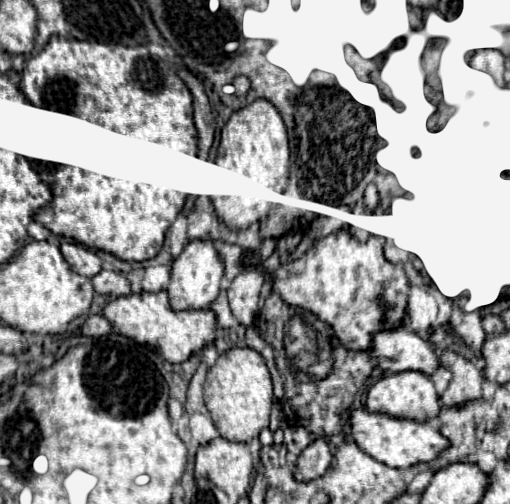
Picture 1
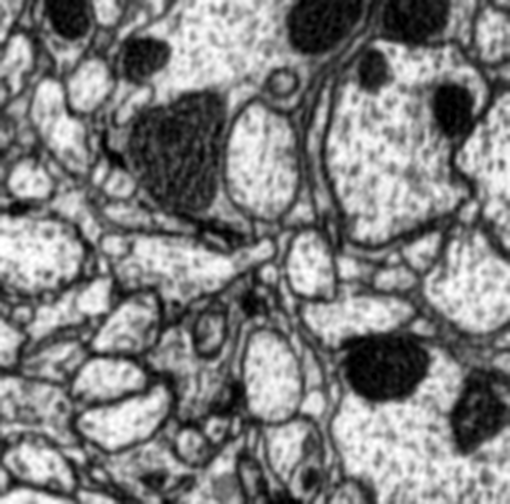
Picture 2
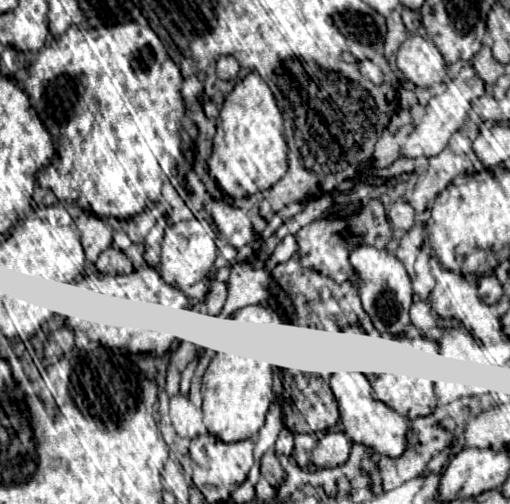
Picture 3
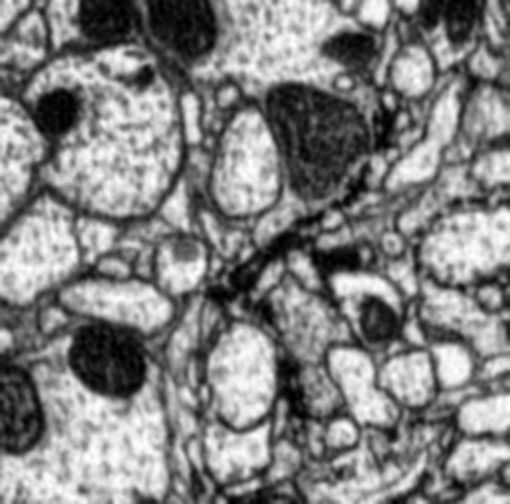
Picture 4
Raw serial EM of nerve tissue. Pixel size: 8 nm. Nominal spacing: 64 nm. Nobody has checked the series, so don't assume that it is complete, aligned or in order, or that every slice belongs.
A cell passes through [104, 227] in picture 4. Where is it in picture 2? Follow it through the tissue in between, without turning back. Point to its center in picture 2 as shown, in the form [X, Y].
[420, 252]

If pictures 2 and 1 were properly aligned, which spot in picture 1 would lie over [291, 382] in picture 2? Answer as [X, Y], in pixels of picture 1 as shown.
[218, 399]

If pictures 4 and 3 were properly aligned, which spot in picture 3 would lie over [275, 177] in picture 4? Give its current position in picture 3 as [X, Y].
[282, 152]

